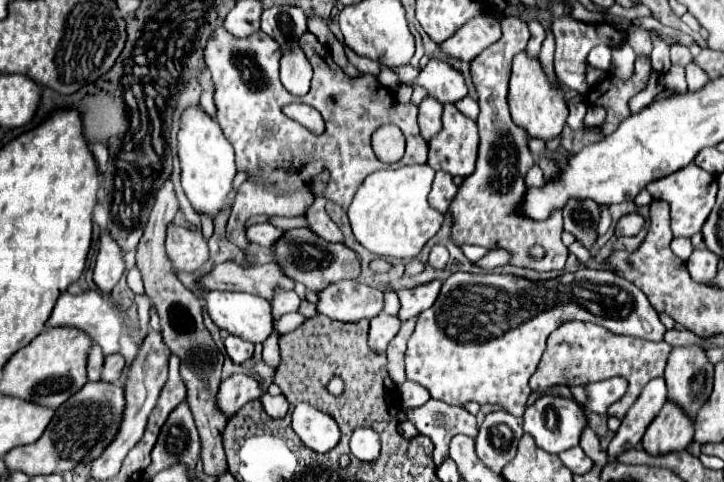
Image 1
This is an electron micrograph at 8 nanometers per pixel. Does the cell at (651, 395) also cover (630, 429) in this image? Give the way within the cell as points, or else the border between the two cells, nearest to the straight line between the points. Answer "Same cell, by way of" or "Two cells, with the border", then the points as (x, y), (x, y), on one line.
Same cell, by way of (638, 407), (632, 423)

